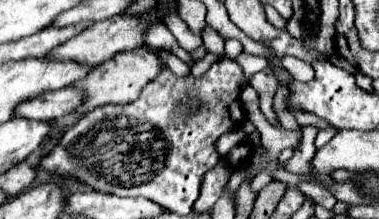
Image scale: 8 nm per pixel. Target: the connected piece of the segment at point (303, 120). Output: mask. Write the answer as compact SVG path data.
M290 107L290 111L294 113L294 117L296 117L296 121L298 121L298 125L300 125L300 127L313 125L319 127L320 129L324 129L330 126L330 124L324 119L321 119L312 113L306 113L306 111L296 111L296 109L292 109L292 107Z

